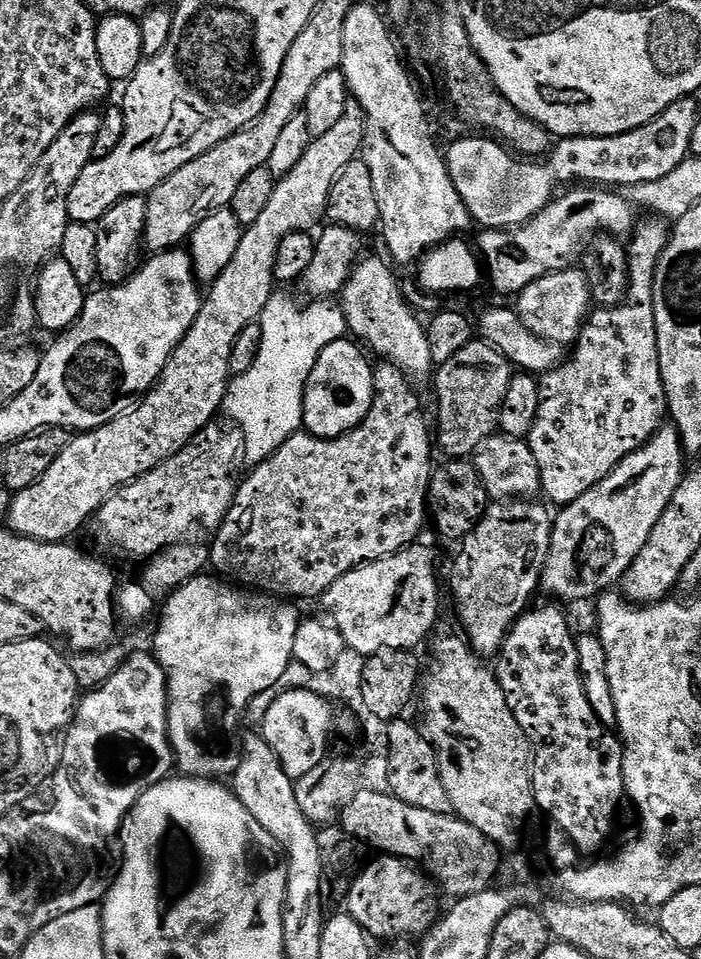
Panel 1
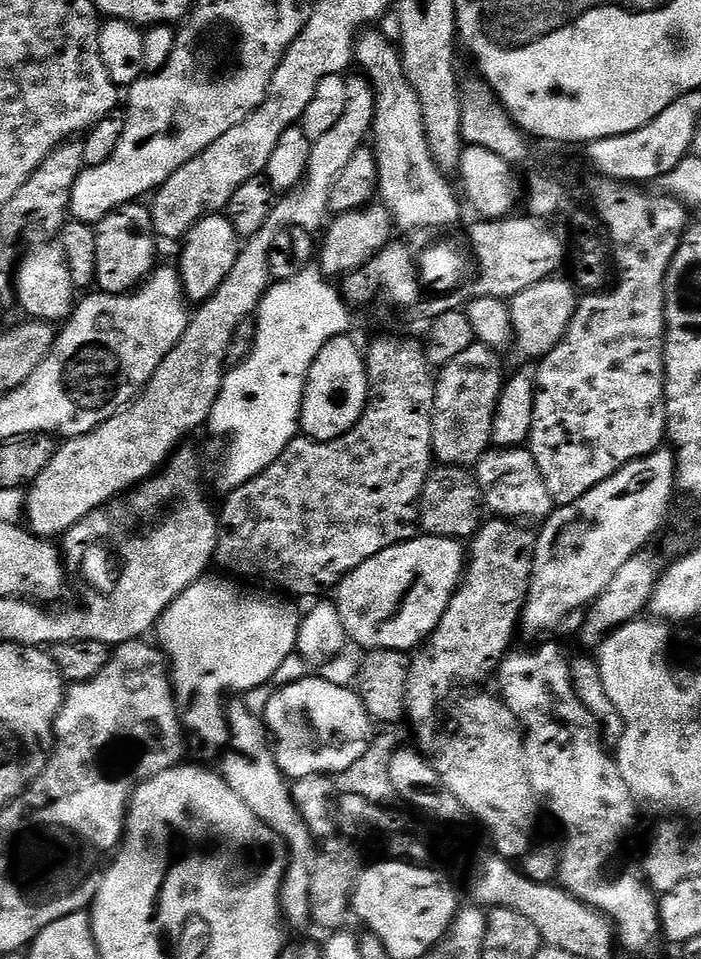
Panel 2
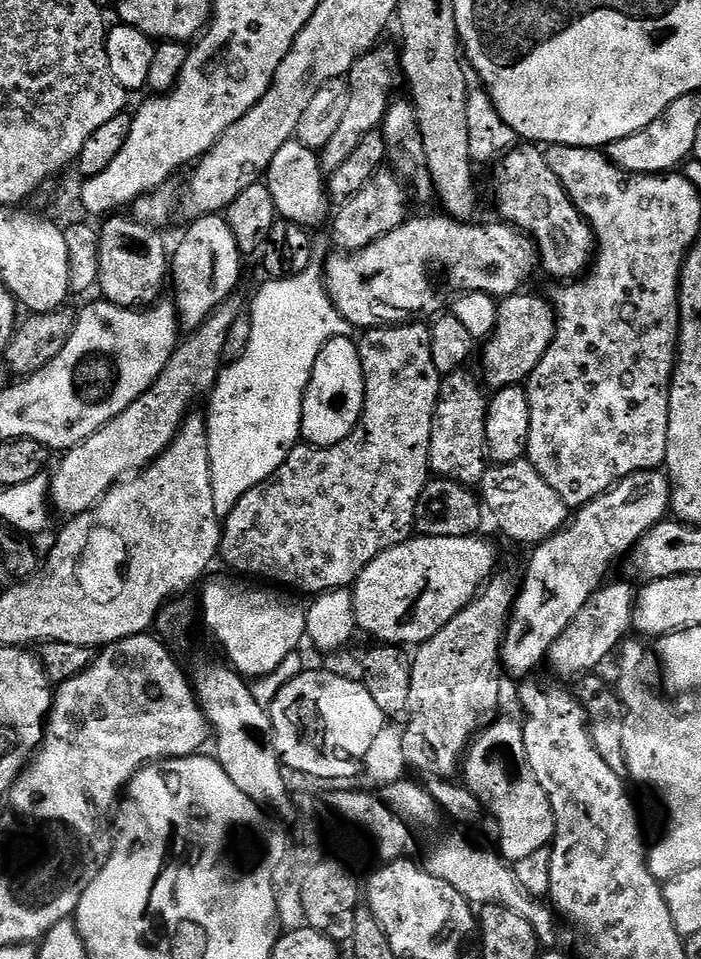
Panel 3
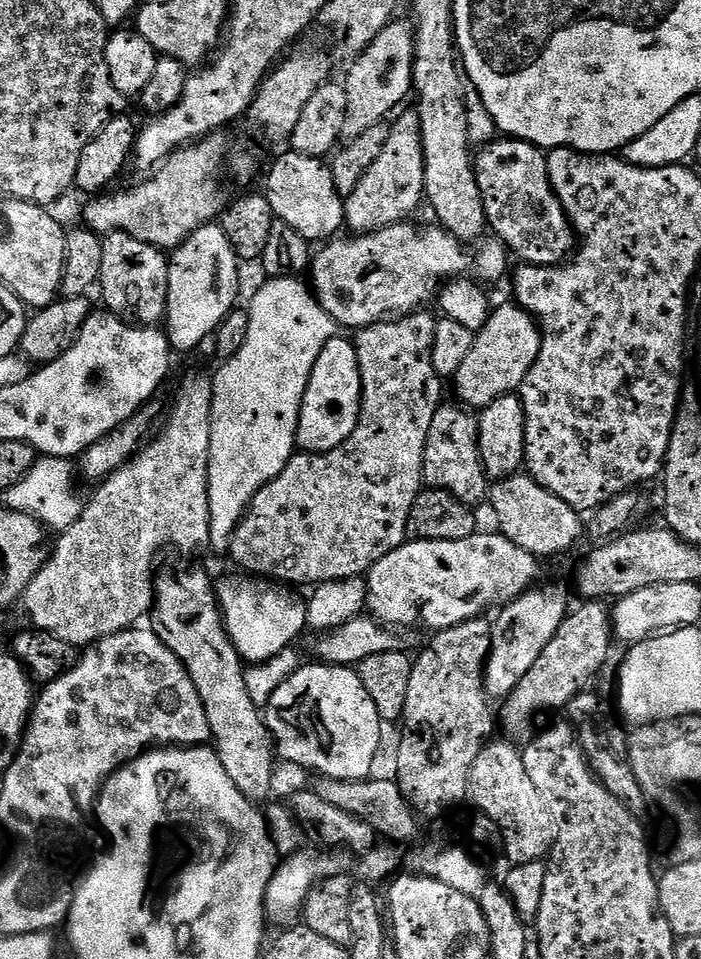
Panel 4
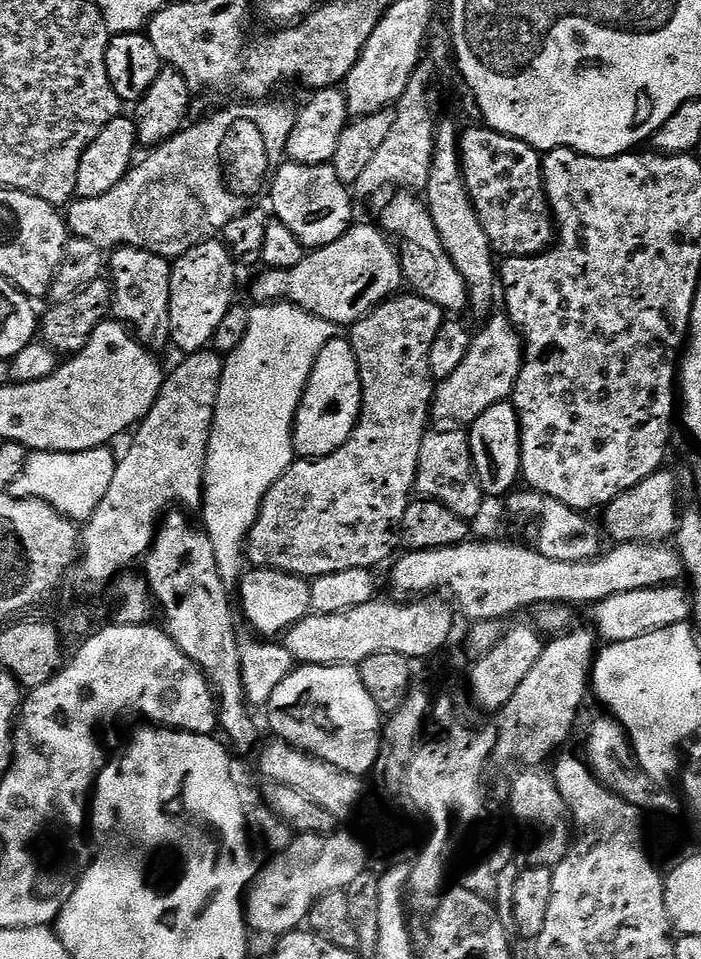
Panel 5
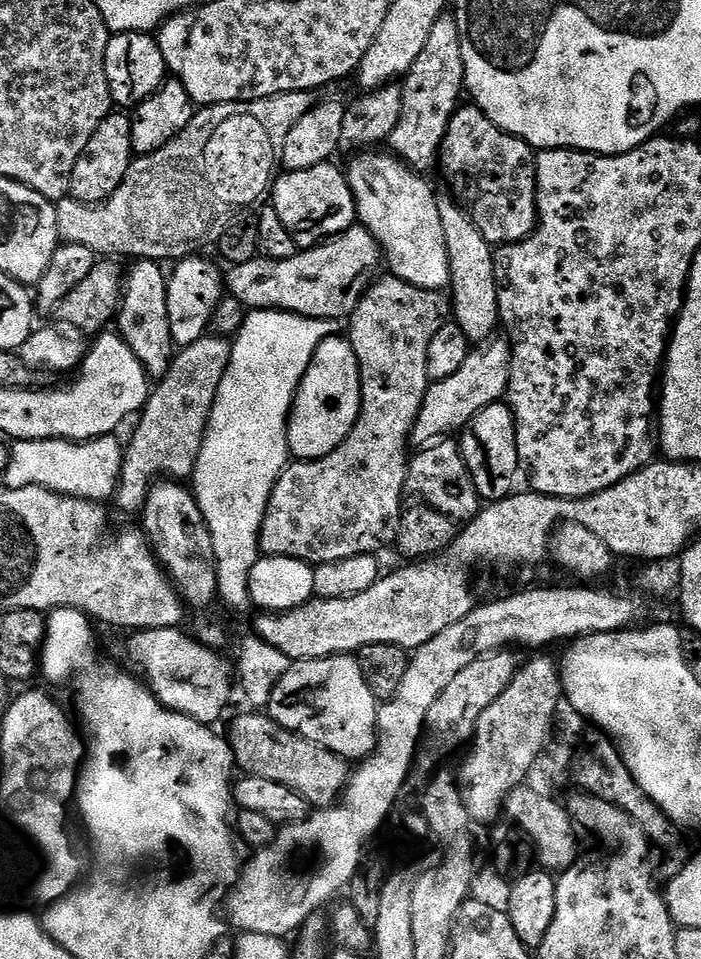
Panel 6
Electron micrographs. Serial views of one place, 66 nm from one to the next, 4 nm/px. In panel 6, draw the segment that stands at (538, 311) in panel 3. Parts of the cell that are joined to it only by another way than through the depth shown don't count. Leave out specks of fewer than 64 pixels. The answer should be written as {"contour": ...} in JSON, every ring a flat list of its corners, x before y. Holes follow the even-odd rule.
{"contour":[[493,338,473,347,466,362,462,362,462,367,450,374,450,378,429,383,426,398,418,410,416,425,412,428,411,443,417,449,427,448,441,438,459,433,474,418,474,414,478,414,478,410,503,401,508,391,511,365,512,350,507,339]]}

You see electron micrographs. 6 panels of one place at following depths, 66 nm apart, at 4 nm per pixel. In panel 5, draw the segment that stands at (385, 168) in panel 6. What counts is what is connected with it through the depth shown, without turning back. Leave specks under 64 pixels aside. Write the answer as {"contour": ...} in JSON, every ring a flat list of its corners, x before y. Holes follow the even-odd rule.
{"contour":[[402,192,397,200,392,201,384,212,384,218,380,221,381,227,391,235,398,235,408,240,420,253,412,256,412,267,406,270,407,283,414,286,413,291,428,301,432,301,447,313,460,314,464,308,469,307,469,292,465,279,453,264,453,260,446,255,441,235,438,234,433,216,428,210,427,203,418,200,410,192]]}

